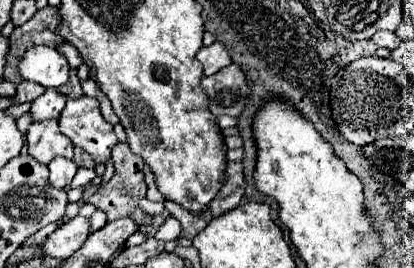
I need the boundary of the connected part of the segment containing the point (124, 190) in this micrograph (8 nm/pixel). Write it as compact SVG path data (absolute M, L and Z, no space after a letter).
M118 143L114 147L112 161L114 161L114 167L116 167L114 177L108 183L104 183L90 199L86 199L86 203L92 203L96 209L104 211L106 213L106 221L116 221L120 217L130 217L130 219L136 221L138 227L150 225L152 223L152 215L144 213L138 207L138 201L146 197L146 181L144 181L144 173L142 173L142 169L144 169L142 157L138 157L136 153L132 153L126 143Z

